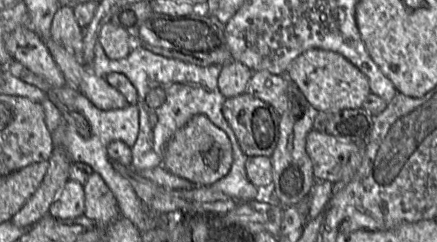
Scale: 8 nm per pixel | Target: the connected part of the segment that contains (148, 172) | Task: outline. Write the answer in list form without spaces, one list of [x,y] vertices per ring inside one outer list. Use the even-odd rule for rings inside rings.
[[[97,41],[94,45],[94,59],[90,68],[95,75],[103,78],[112,72],[122,73],[138,92],[136,105],[139,109],[139,133],[131,148],[131,166],[143,178],[166,189],[191,190],[196,187],[186,179],[170,173],[162,164],[165,147],[171,137],[193,116],[202,114],[227,134],[233,150],[233,162],[229,173],[211,187],[240,202],[259,199],[266,193],[261,192],[248,180],[245,171],[248,157],[242,152],[232,128],[223,116],[222,105],[226,98],[218,87],[221,66],[198,66],[155,54],[137,44],[134,44],[127,57],[112,60],[107,57],[102,45]]]

